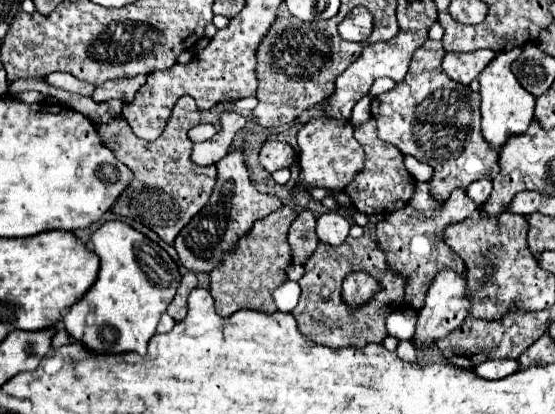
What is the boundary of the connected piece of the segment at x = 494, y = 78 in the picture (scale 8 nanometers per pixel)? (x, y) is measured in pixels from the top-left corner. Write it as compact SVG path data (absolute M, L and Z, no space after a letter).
M514 47L510 51L498 53L496 59L492 63L488 63L488 67L478 77L480 95L482 95L482 135L490 143L490 147L496 149L496 151L510 137L522 135L528 129L528 125L532 121L532 115L534 115L534 97L528 95L528 91L524 91L520 87L520 83L516 81L516 77L510 71L512 61L518 59L522 50L523 47Z

